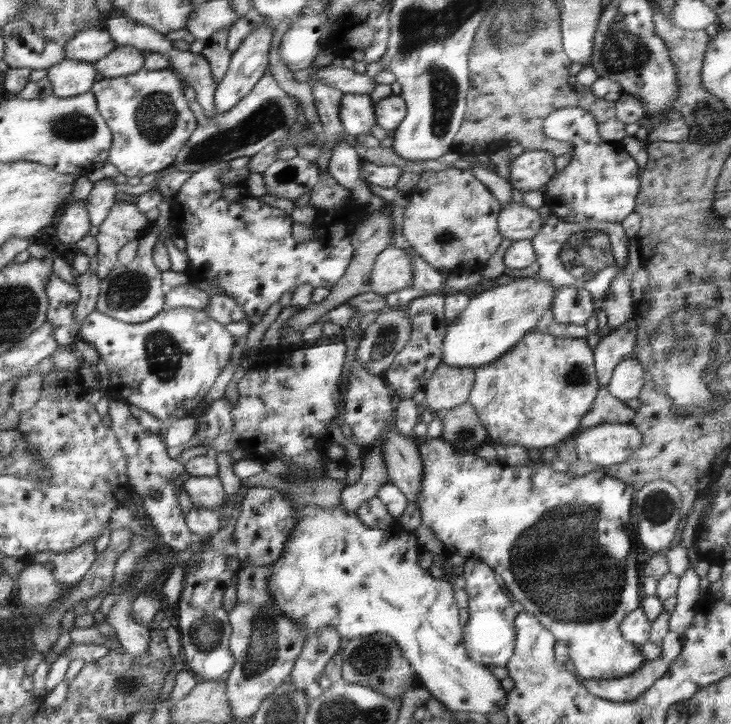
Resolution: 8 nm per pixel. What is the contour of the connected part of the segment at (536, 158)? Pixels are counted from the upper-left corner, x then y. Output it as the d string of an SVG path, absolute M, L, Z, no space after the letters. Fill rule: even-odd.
M525 150L514 158L510 184L520 192L543 190L543 186L555 174L555 157L544 150Z

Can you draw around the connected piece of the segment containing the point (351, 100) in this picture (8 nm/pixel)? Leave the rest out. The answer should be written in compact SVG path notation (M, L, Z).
M344 94L340 104L340 121L347 134L358 135L370 133L370 128L377 124L372 99L365 94Z

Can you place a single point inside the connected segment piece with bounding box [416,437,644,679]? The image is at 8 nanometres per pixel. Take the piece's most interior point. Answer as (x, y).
(560, 544)

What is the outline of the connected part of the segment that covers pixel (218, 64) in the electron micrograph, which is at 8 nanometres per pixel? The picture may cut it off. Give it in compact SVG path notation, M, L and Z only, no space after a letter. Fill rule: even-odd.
M224 27L224 29L220 29L217 33L208 37L207 40L204 40L204 48L201 52L201 55L212 66L213 78L216 80L216 84L222 82L232 56L232 53L227 49L228 32L229 28Z

